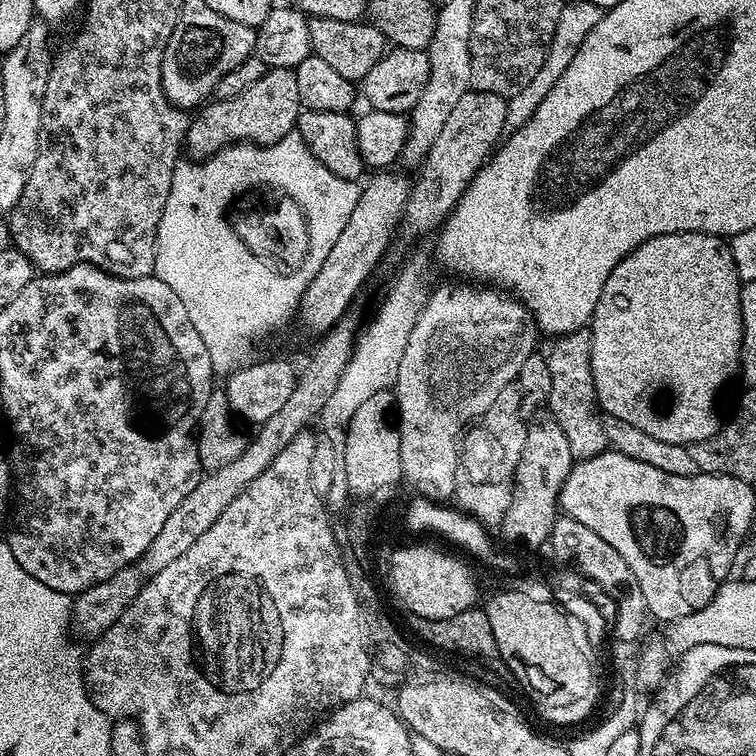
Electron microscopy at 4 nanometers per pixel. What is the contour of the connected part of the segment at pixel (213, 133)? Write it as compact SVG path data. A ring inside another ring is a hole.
M268 68L264 76L258 78L254 86L238 94L238 98L213 99L189 119L184 139L187 155L189 152L192 158L215 156L218 150L229 148L231 144L273 144L295 129L301 111L295 71L291 68Z

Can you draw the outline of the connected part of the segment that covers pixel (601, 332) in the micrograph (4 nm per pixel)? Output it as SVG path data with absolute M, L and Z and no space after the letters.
M683 232L682 234L662 234L644 240L634 251L626 254L610 270L610 278L606 278L606 286L602 286L602 294L598 294L598 306L594 306L594 314L590 321L592 345L590 346L590 370L594 374L594 390L596 403L601 413L622 418L622 422L630 422L630 426L638 426L645 434L659 438L661 442L694 445L710 438L722 423L720 416L720 395L724 387L737 375L740 367L740 343L742 342L742 306L740 305L740 285L742 281L736 263L732 257L729 241L722 236L711 236L705 232Z

